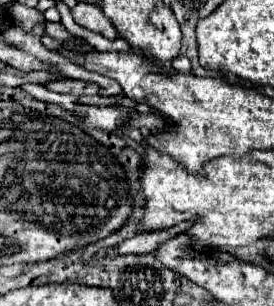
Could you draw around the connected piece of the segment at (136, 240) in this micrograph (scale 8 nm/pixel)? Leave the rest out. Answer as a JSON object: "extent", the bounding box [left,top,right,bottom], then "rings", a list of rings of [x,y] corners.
{"extent":[112,224,190,256],"rings":[[[178,224],[174,228],[166,228],[166,230],[152,230],[152,232],[144,232],[134,236],[132,240],[122,242],[120,246],[116,246],[112,250],[112,256],[118,254],[146,254],[146,252],[154,252],[158,248],[158,244],[164,244],[166,240],[182,234],[186,228],[190,228],[190,224]]]}

